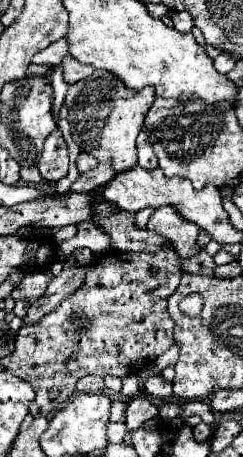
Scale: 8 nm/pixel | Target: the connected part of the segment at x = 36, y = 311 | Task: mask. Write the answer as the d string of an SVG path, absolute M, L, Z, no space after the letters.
M69 259L69 263L65 263L63 271L49 281L45 295L29 305L29 311L23 317L23 323L33 325L33 323L37 323L37 319L51 313L65 297L69 297L83 283L83 277L85 277L83 271L77 265L73 265L73 259Z

